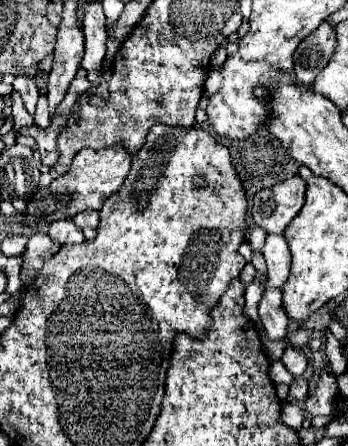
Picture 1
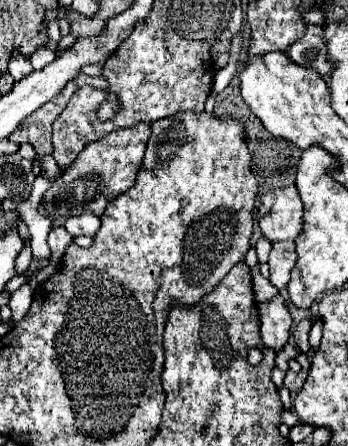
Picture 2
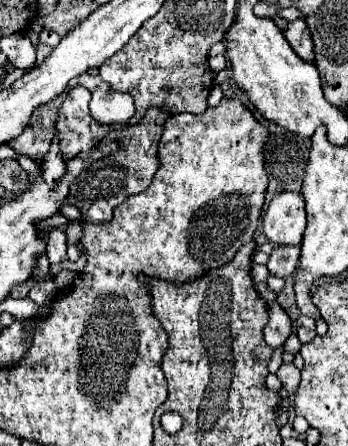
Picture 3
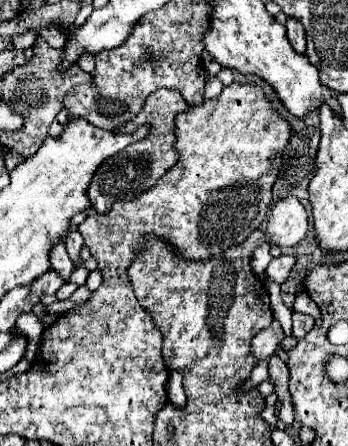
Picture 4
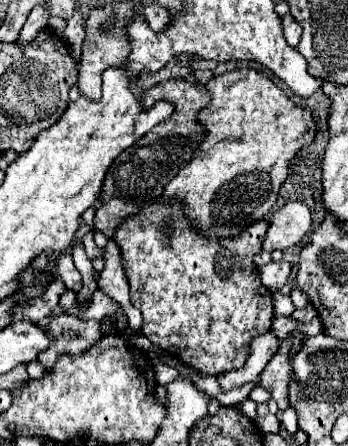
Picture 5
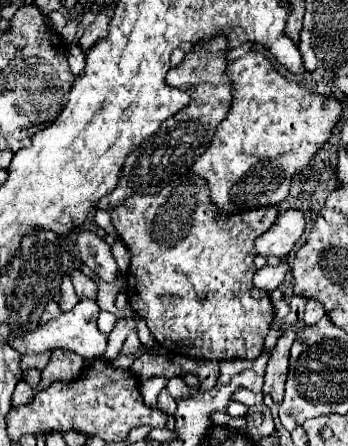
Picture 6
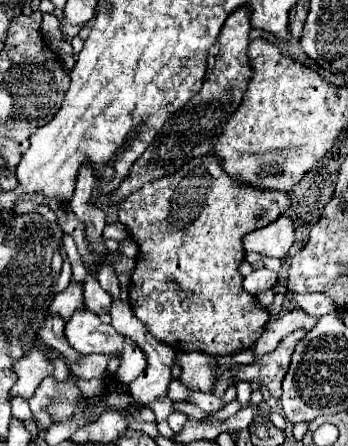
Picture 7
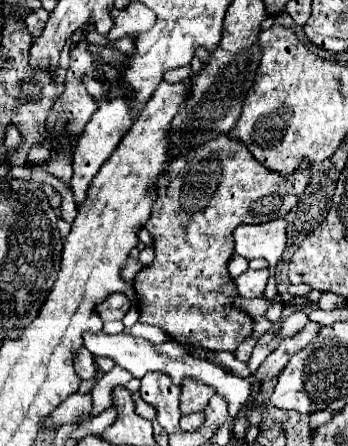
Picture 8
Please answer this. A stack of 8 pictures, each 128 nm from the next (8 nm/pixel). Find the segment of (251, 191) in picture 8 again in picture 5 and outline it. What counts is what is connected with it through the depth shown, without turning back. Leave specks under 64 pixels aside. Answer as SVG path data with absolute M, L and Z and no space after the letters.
M180 198L168 202L138 200L136 204L140 206L140 212L120 222L120 228L114 232L114 240L122 250L122 262L130 284L130 302L144 316L144 336L148 336L148 340L164 352L176 356L180 362L210 376L242 368L250 354L250 342L256 336L270 332L274 318L272 294L260 282L254 264L254 256L262 250L268 222L258 220L234 238L212 240L192 226Z

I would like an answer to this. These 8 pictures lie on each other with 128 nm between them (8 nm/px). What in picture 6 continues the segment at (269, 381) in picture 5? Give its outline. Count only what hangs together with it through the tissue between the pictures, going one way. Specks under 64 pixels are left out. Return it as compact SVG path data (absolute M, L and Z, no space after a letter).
M288 330L282 334L278 344L270 352L262 392L270 394L274 404L280 404L284 398L284 382L286 382L286 374L288 374L288 356L290 356L290 346L294 340L296 340L296 332Z

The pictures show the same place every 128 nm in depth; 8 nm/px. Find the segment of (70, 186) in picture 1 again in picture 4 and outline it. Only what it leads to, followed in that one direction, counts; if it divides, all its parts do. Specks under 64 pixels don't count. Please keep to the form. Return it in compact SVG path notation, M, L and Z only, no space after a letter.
M160 88L146 98L146 104L140 110L138 118L144 118L144 122L148 122L152 128L146 134L146 138L142 138L142 140L130 144L128 148L124 148L122 152L110 156L96 170L96 176L92 178L92 184L88 188L88 198L96 212L100 212L100 214L106 212L112 206L112 202L116 202L116 200L132 200L132 198L140 196L142 192L150 190L168 168L172 168L176 164L176 160L178 160L178 154L176 154L178 150L174 148L176 116L180 112L186 112L188 108L190 106L186 104L186 100L182 98L182 94L178 90Z

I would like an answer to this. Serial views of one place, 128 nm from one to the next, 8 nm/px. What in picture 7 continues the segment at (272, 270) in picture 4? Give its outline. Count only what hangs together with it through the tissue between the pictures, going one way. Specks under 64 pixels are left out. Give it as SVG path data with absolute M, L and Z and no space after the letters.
M266 268L262 270L254 270L252 274L248 274L244 278L244 290L252 296L264 292L264 290L270 290L272 286L276 284L276 272L270 272Z

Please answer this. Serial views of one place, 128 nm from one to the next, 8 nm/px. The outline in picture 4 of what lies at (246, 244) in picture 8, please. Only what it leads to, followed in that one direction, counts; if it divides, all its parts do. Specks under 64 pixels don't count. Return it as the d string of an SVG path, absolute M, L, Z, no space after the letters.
M282 198L270 212L268 218L268 238L276 246L296 246L306 238L308 214L304 206L294 198Z

